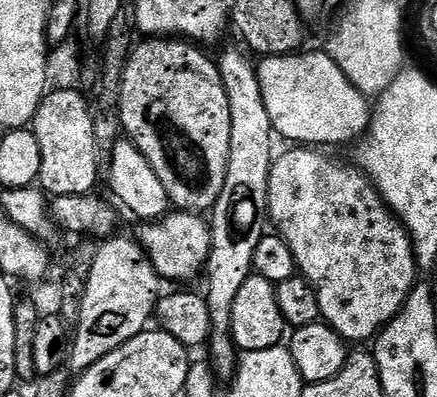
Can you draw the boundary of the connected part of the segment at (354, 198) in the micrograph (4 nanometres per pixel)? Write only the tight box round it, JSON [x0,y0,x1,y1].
[268,147,418,343]

